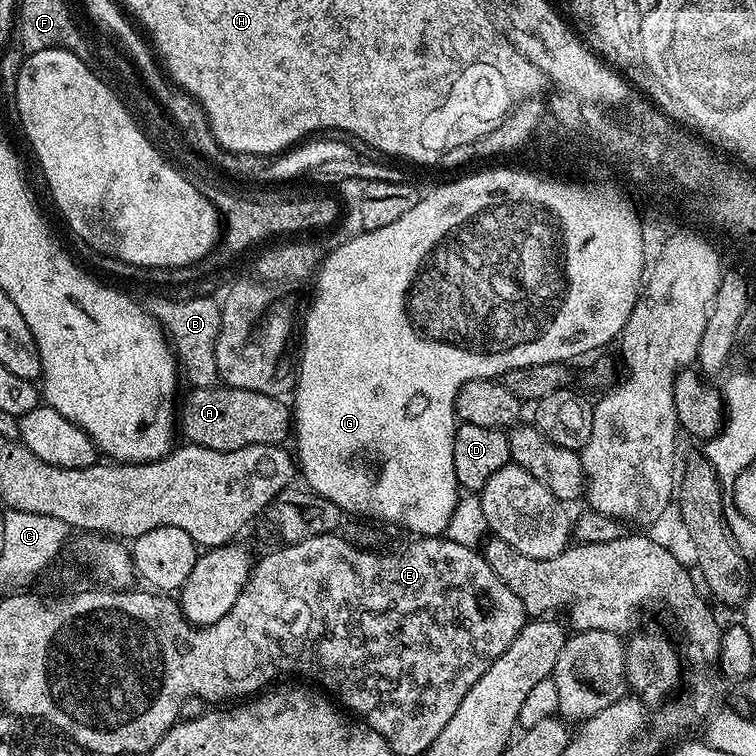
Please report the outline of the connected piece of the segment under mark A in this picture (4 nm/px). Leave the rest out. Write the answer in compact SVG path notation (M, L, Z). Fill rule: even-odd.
M220 384L191 389L189 393L178 414L179 431L189 443L229 452L242 450L242 446L283 445L291 437L294 426L291 405L281 397Z

